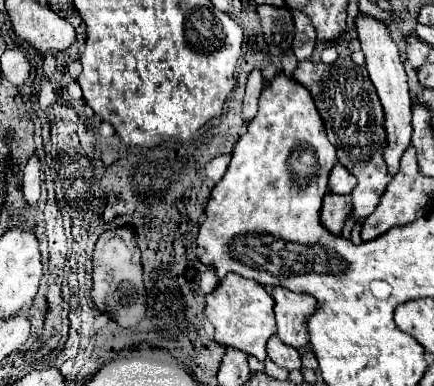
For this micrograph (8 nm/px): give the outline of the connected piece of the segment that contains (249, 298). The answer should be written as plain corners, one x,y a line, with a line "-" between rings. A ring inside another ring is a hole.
227,274
219,286
207,294
205,316
215,328
215,340
223,346
243,350
245,354
255,356
257,360
265,360
263,356
265,344
271,334
275,334
275,312
273,312
273,296
255,280
239,278
239,274

